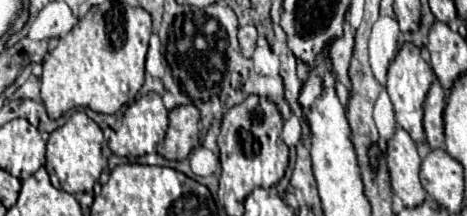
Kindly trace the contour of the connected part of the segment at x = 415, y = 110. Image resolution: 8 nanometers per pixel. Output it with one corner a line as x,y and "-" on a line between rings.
404,44
388,68
386,90
394,104
398,126
404,128
410,134
410,138
418,144
426,144
422,116
424,116
424,100
426,100
426,94
428,94
432,82
434,82
434,72
428,66
428,62
424,62
424,58
420,56
420,48
416,48
414,44

